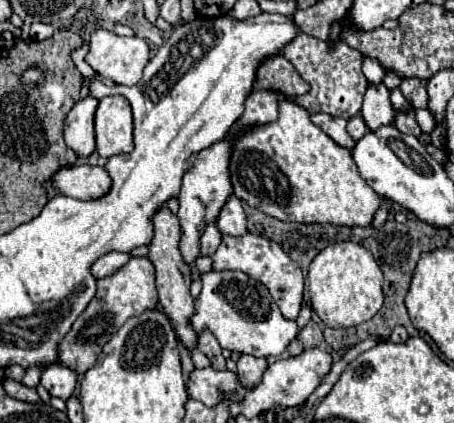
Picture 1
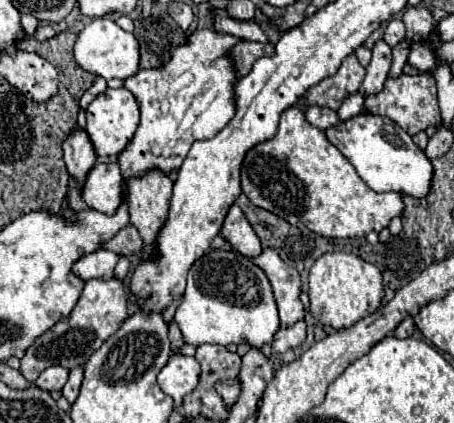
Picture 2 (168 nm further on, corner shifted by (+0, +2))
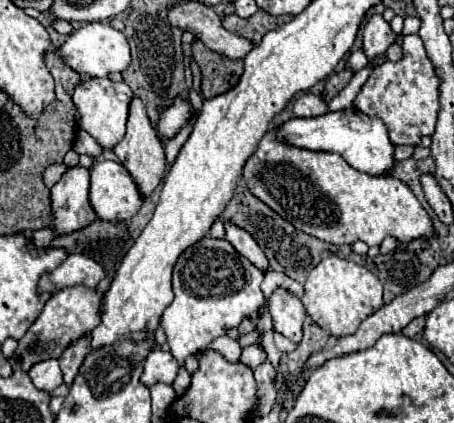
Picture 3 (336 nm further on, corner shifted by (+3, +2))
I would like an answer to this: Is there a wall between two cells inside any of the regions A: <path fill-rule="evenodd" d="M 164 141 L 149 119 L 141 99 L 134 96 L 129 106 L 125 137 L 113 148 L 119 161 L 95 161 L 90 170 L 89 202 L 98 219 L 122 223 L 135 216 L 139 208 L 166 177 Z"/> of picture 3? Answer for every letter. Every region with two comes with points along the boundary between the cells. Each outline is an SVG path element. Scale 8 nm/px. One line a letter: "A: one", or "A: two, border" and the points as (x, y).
A: two, border (119, 160), (136, 186), (137, 192), (144, 199)

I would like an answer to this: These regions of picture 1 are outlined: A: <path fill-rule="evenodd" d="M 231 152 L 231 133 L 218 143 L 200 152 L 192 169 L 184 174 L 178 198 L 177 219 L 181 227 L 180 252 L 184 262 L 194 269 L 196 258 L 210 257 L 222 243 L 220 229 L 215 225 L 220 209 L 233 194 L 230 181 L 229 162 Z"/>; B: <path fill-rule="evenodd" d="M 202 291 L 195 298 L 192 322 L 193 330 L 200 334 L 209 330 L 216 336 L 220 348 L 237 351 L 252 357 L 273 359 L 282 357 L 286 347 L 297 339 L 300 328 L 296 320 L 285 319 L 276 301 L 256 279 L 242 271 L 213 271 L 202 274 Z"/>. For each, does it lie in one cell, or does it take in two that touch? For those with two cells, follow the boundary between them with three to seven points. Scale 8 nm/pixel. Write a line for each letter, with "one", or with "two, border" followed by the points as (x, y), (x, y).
A: two, border (214, 222), (211, 221), (201, 232), (198, 240), (199, 255)
B: one

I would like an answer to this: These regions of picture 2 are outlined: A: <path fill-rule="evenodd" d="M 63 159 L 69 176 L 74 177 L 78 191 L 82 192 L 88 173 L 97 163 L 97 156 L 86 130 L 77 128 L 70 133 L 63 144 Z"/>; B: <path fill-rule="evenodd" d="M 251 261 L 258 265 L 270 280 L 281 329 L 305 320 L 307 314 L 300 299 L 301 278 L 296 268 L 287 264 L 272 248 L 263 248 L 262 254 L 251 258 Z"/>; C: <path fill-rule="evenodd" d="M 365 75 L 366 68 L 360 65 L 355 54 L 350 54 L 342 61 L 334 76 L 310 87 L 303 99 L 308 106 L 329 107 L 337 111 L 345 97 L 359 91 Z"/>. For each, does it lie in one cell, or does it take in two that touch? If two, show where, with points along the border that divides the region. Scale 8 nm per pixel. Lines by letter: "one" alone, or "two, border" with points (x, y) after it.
A: one
B: one
C: one

